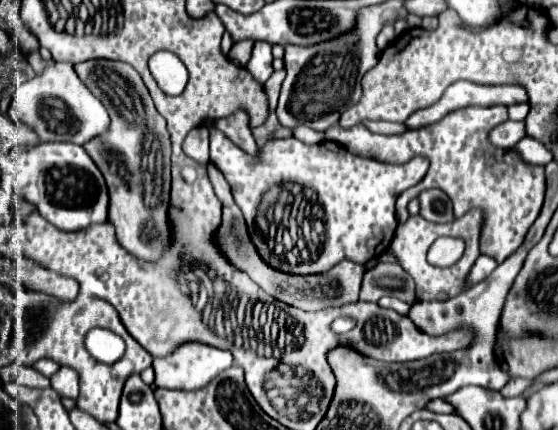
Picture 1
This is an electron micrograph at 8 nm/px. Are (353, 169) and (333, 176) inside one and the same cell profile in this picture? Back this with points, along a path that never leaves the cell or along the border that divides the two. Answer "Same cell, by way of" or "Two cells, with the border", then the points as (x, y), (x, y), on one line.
Same cell, by way of (340, 173)

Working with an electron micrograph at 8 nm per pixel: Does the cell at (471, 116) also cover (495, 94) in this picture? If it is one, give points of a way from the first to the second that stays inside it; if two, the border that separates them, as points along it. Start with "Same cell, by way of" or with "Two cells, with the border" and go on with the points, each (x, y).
Two cells, with the border (408, 129), (416, 130), (433, 125), (440, 122), (446, 115), (452, 114), (452, 111), (465, 109), (466, 107), (508, 107)

